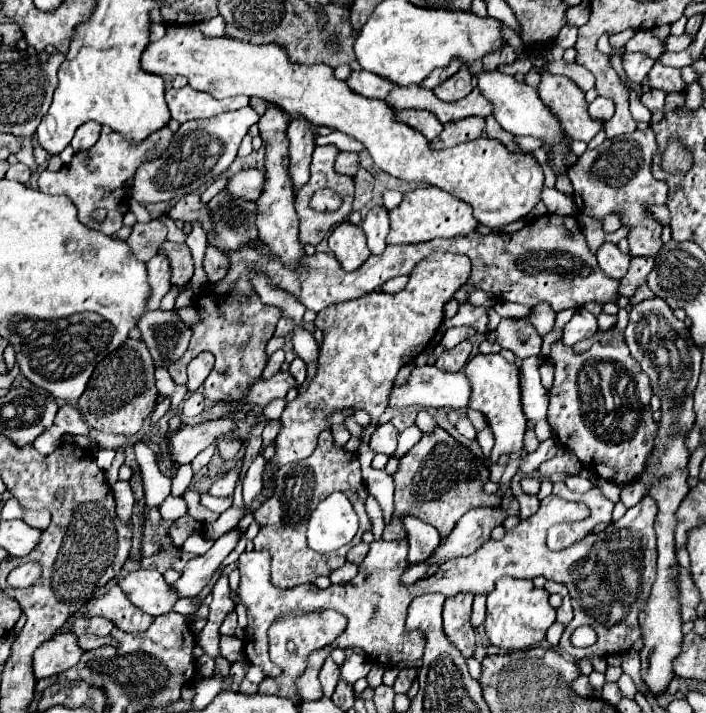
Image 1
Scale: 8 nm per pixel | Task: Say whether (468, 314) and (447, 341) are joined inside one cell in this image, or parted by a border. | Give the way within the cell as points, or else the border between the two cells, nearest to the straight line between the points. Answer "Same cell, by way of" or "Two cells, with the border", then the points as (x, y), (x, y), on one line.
Two cells, with the border (440, 341), (443, 338), (443, 335), (445, 335), (445, 331), (447, 331), (447, 329), (450, 329), (451, 327), (467, 326), (475, 329), (476, 332)

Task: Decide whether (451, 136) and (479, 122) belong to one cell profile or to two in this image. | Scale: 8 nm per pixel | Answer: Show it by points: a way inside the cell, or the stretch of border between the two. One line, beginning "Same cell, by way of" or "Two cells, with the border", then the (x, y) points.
Same cell, by way of (465, 127)

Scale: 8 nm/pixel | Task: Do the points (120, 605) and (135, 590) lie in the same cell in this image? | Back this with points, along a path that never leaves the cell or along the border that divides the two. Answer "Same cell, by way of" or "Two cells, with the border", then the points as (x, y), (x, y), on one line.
Two cells, with the border (118, 586), (125, 592), (125, 595), (131, 600), (133, 605), (156, 618)

